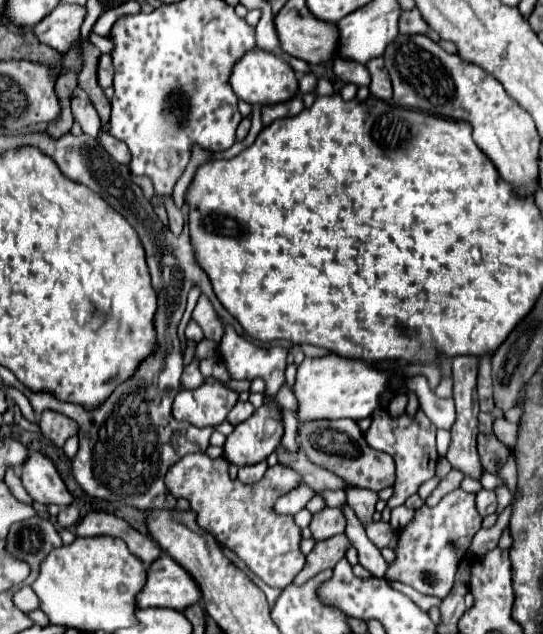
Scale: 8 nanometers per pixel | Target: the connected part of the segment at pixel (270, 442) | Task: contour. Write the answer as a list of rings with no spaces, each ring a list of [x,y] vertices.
[[[277,403],[259,407],[245,423],[237,425],[223,445],[223,457],[237,465],[247,467],[265,461],[283,437],[283,419]]]

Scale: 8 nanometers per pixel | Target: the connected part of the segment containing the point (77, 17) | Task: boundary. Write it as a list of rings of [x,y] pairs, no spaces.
[[[61,3],[33,27],[33,35],[39,43],[65,53],[73,45],[73,41],[79,39],[79,27],[83,19],[85,7]]]

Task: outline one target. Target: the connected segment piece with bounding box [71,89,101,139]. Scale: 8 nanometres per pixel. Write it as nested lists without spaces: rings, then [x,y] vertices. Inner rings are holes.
[[[75,89],[75,91],[73,91],[73,97],[71,97],[71,109],[73,109],[75,119],[81,123],[83,131],[85,131],[87,135],[93,135],[95,139],[99,139],[101,119],[99,119],[99,115],[97,115],[97,111],[93,109],[89,97],[87,97],[81,89]]]

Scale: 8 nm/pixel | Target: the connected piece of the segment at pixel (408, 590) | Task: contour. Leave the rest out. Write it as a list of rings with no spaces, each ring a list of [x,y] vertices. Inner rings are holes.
[[[391,583],[391,587],[393,589],[401,589],[401,593],[405,593],[405,595],[409,595],[421,609],[425,609],[425,611],[429,611],[431,607],[439,607],[441,605],[441,599],[437,599],[437,597],[433,597],[433,595],[421,595],[419,591],[415,591],[413,587],[409,587],[409,585],[403,585],[403,583]]]

